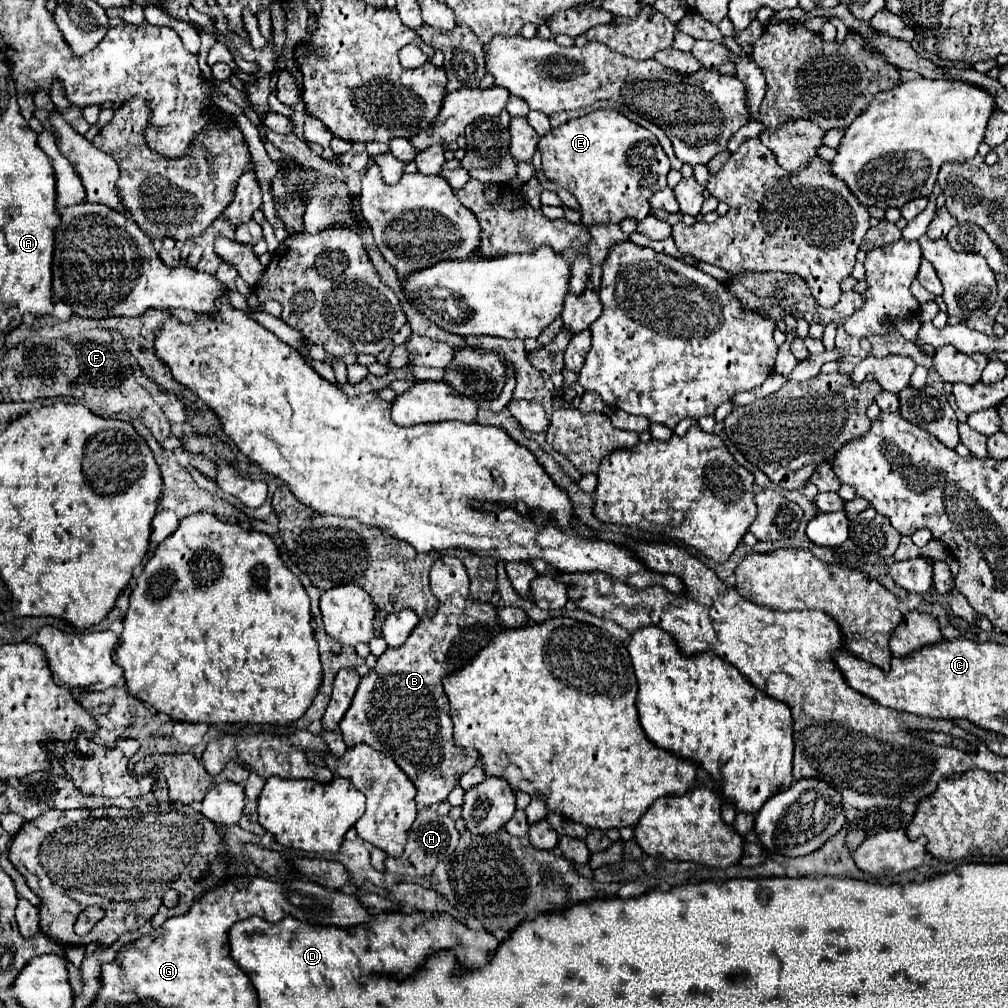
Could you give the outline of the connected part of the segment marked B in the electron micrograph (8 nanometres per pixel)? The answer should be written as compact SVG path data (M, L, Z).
M454 556L438 558L430 572L430 586L434 596L440 600L436 616L420 620L400 648L388 648L378 658L376 666L360 680L354 700L338 726L348 748L358 744L368 744L374 750L394 758L394 762L416 786L418 806L434 806L444 802L448 794L458 786L460 776L478 764L476 750L466 750L466 752L462 752L460 748L456 750L456 744L452 740L452 722L446 706L446 694L442 688L442 676L464 666L488 644L488 640L492 640L502 630L496 620L496 608L492 604L474 602L468 596L468 586L470 586L468 574L458 558Z

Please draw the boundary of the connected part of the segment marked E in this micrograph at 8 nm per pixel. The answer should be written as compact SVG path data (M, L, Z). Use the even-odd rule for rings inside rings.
M594 110L570 120L538 142L542 152L544 176L570 190L582 208L586 226L598 222L622 222L624 218L642 220L650 214L648 198L666 188L670 160L656 136L616 110Z

